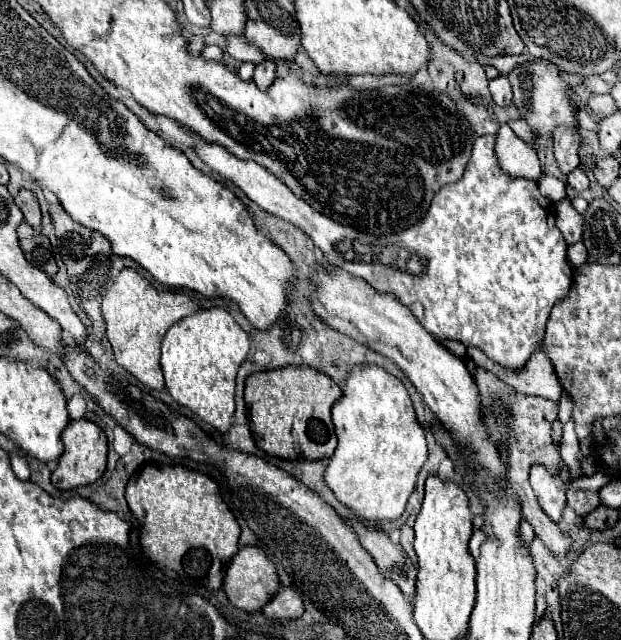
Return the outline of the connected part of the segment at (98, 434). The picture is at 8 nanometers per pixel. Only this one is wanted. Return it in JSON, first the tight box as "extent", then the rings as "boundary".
{"extent":[52,419,108,491],"boundary":[[[88,419],[70,421],[68,427],[64,429],[64,433],[62,433],[62,443],[64,443],[64,453],[60,455],[58,467],[52,473],[52,483],[58,489],[66,491],[66,489],[90,485],[104,473],[108,441],[106,441],[106,433],[96,423],[92,423]]]}

